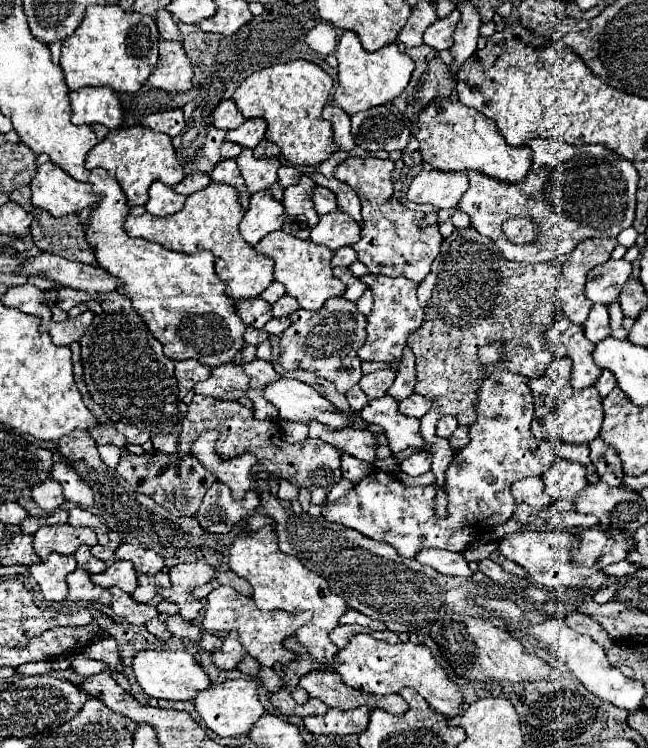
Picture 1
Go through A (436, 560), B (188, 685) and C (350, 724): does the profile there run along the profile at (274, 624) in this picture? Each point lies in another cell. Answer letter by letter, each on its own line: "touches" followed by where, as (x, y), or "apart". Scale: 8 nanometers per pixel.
A: apart
B: apart
C: apart

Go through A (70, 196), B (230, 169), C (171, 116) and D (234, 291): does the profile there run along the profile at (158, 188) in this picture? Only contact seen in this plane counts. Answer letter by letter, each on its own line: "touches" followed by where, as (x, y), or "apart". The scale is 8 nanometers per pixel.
A: apart
B: apart
C: apart
D: touches (168, 214)

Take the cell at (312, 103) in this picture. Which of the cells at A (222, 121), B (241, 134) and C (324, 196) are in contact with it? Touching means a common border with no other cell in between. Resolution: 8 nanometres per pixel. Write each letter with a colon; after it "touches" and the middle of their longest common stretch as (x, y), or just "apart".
A: touches (238, 108)
B: touches (263, 120)
C: apart

